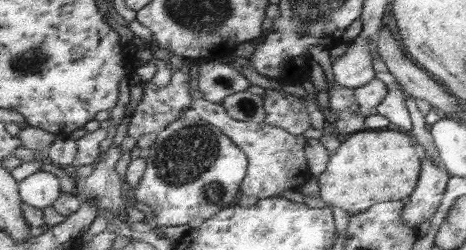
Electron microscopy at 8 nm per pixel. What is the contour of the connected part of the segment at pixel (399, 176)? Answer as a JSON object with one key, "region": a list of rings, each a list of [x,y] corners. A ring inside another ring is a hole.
{"region":[[[365,130],[355,133],[333,152],[329,168],[319,176],[320,196],[329,206],[342,208],[352,216],[379,202],[408,200],[422,176],[422,156],[411,133],[401,130]]]}

